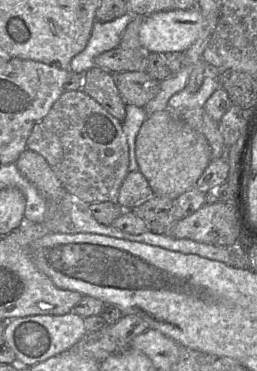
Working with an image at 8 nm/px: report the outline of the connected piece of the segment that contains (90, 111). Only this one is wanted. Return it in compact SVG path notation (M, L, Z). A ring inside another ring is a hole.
M65 90L49 113L33 127L26 142L27 149L45 158L56 176L69 192L84 202L117 202L120 187L130 172L129 147L122 122L82 90Z

